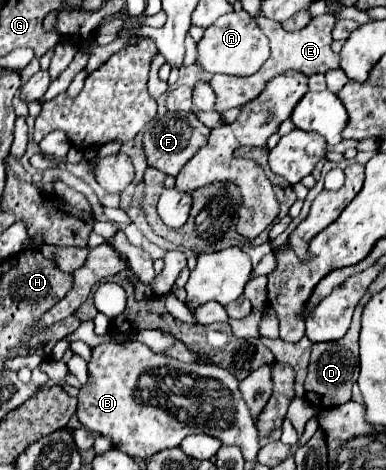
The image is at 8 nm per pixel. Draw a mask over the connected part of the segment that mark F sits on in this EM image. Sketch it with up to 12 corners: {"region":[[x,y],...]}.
{"region":[[167,112],[143,130],[147,166],[177,172],[207,142],[191,112]]}

